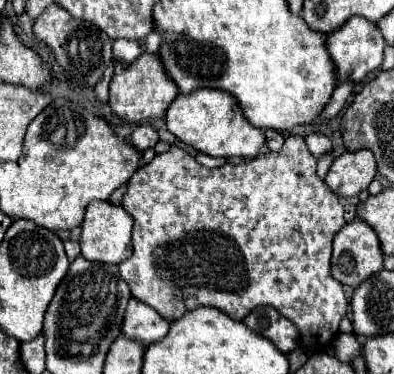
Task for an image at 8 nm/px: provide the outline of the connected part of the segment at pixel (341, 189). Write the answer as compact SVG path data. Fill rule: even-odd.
M357 150L357 152L343 152L335 162L331 164L325 184L329 190L341 198L357 196L359 192L367 190L377 174L375 158L369 150Z

